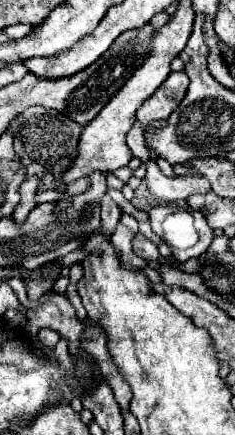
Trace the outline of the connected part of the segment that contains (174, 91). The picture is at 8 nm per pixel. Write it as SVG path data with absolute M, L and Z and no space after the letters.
M171 72L169 78L153 92L149 100L139 108L137 122L143 124L143 128L149 126L153 120L167 118L183 100L189 86L189 78L185 72Z

